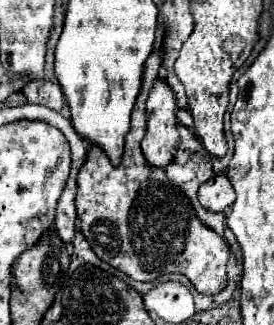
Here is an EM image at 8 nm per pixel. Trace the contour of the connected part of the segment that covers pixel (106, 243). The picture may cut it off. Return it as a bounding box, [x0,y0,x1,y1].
[76,50,230,296]

